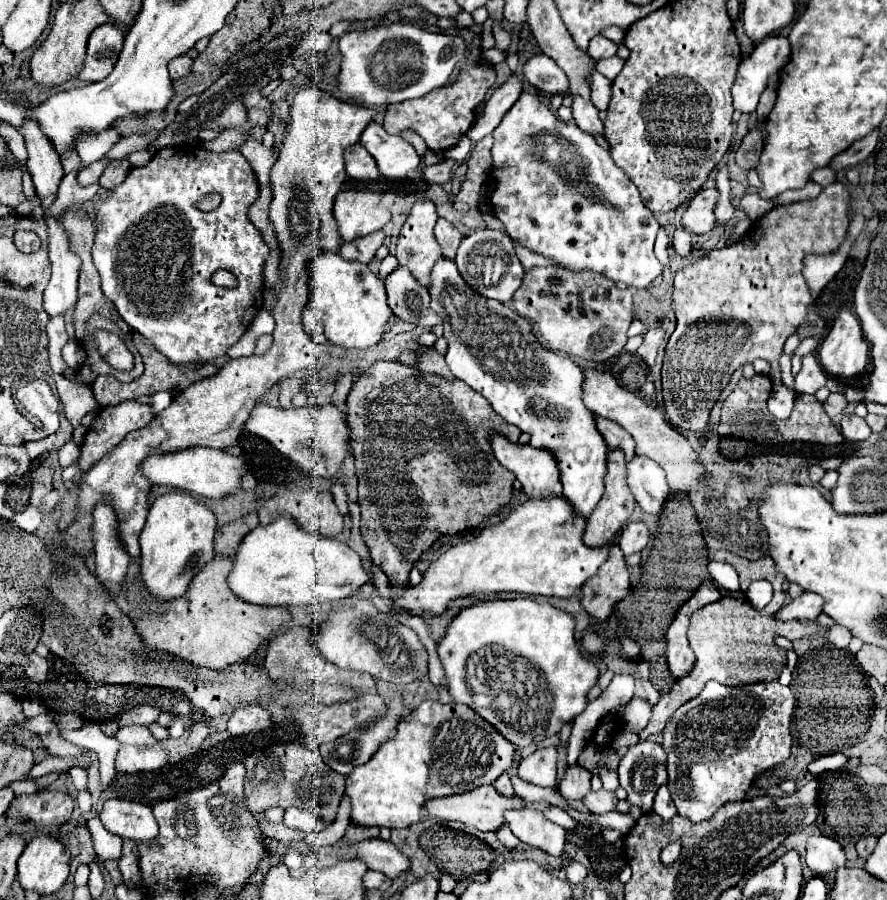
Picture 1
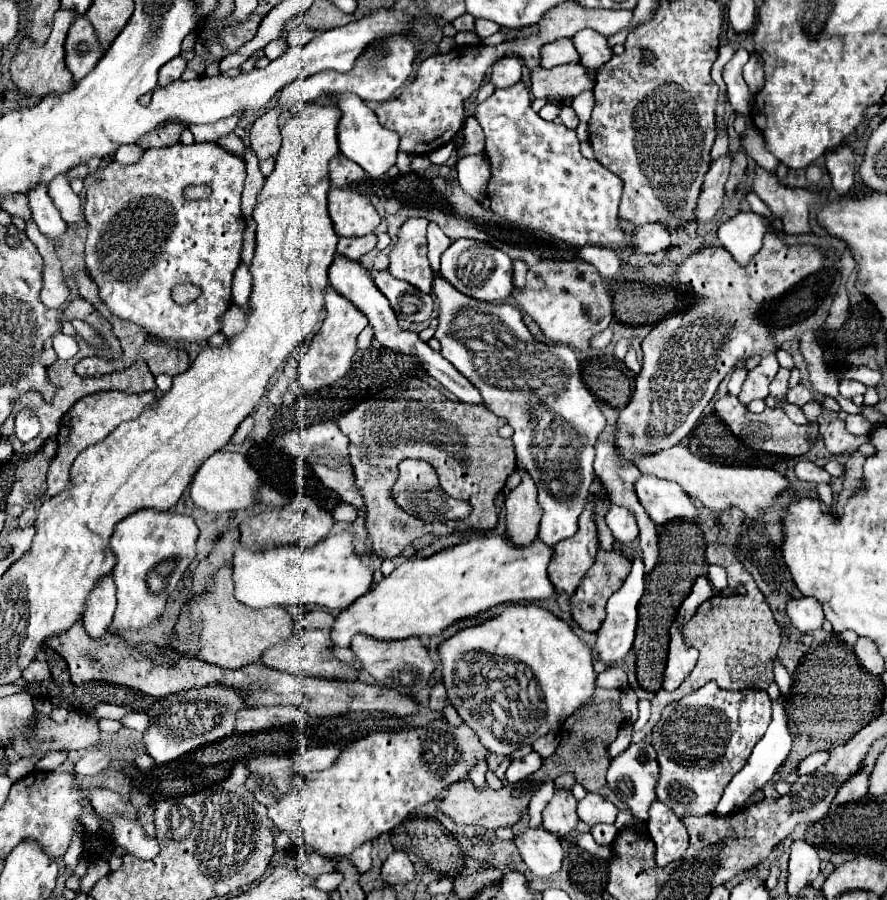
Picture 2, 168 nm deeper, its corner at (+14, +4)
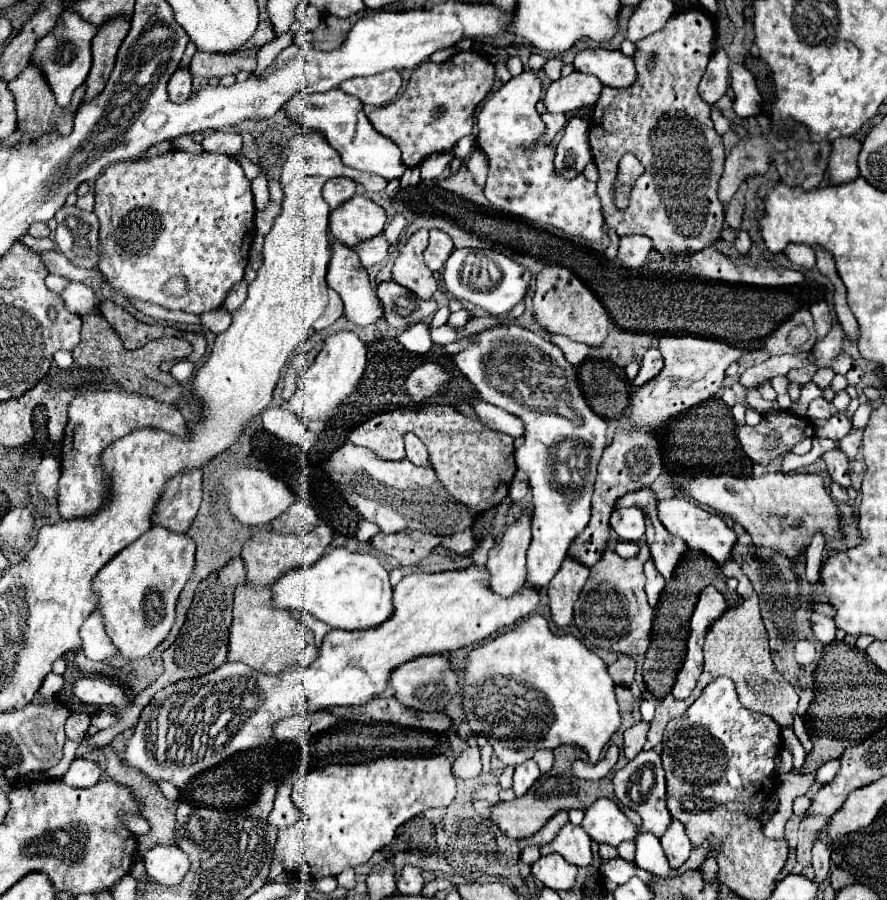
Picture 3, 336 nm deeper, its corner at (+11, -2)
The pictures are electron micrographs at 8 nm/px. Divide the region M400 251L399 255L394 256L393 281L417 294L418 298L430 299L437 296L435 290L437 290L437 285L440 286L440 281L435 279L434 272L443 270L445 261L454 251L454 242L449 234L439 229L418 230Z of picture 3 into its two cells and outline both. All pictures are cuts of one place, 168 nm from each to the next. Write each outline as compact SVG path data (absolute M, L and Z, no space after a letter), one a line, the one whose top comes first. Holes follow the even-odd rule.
M427 229L418 230L409 239L408 242L401 248L399 255L394 256L395 263L392 266L393 281L397 282L405 289L411 290L417 294L418 298L430 299L437 296L435 290L437 285L440 286L440 281L435 279L434 272L429 270L429 267L424 262L424 252L429 243L430 231Z
M431 229L429 243L424 252L424 262L433 272L443 270L445 261L454 251L454 242L449 234L439 230Z

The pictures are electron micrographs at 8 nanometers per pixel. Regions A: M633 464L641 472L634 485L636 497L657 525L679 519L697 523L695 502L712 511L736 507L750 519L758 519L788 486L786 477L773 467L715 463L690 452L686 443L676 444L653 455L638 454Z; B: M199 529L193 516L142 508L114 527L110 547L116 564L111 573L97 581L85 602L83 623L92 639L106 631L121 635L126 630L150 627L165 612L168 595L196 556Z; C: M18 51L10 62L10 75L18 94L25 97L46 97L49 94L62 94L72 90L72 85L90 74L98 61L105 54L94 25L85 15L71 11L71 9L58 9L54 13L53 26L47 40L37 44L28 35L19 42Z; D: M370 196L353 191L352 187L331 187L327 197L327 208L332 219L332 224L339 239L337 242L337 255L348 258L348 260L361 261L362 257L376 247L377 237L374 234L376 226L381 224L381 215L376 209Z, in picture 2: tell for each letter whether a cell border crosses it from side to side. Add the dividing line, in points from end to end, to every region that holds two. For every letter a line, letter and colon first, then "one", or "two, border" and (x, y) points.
A: two, border (641, 474), (652, 474), (676, 482), (694, 502)
B: two, border (111, 573), (116, 589), (116, 604), (107, 630)
C: two, border (81, 15), (69, 26), (64, 40), (65, 66), (75, 81)
D: two, border (373, 233), (356, 236), (339, 237)

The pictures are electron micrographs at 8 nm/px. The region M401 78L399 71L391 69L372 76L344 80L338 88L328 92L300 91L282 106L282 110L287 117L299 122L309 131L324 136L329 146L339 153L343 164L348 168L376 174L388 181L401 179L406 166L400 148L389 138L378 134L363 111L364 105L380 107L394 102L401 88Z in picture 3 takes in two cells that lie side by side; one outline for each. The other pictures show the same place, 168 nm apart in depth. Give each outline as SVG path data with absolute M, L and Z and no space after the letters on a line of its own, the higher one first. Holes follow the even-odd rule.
M391 69L372 76L344 80L338 88L345 94L359 98L363 105L380 107L389 105L398 97L401 78L399 71Z
M336 88L328 92L305 93L305 91L300 91L300 93L295 93L282 106L282 110L287 117L299 122L309 131L324 136L329 146L339 153L343 164L348 168L376 174L388 181L401 179L406 166L402 160L400 148L389 138L378 134L373 125L369 123L363 106L359 98L345 94Z

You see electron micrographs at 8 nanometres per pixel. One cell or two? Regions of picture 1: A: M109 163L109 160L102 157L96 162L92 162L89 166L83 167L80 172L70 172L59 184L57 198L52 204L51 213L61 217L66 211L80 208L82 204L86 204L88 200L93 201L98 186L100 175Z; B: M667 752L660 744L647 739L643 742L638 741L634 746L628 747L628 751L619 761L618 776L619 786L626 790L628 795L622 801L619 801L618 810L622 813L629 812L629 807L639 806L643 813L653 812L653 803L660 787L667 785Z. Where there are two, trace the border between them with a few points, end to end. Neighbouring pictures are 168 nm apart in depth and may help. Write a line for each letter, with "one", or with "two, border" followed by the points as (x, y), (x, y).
A: two, border (77, 172), (76, 178), (83, 184), (97, 183)
B: one

